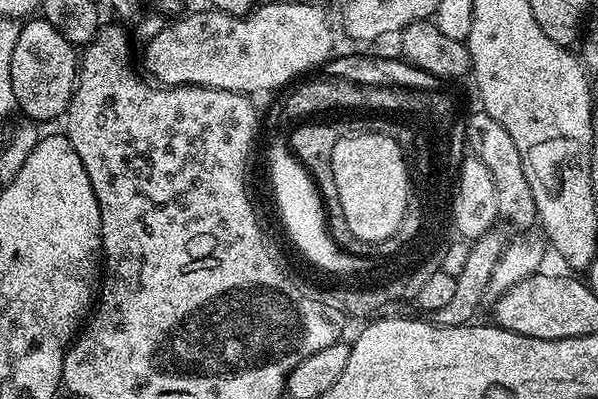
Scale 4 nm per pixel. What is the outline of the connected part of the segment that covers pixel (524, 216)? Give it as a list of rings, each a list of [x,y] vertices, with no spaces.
[[[476,111],[469,117],[465,125],[465,137],[469,140],[472,152],[491,171],[495,179],[495,191],[499,195],[501,204],[500,216],[510,217],[517,225],[529,225],[536,222],[537,208],[535,199],[531,195],[531,187],[527,183],[527,175],[523,173],[523,159],[519,155],[511,135],[507,135],[507,127],[499,123],[499,119],[491,119],[484,111]]]

